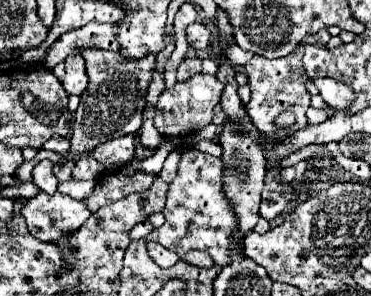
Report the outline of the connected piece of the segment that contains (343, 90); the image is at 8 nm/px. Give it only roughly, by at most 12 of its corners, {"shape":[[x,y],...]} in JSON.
{"shape":[[314,79],[324,103],[348,107],[354,91],[334,79]]}

